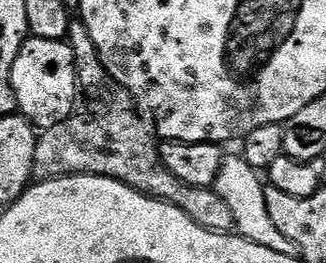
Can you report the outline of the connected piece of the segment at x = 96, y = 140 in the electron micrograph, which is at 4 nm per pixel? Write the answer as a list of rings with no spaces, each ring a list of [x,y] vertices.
[[[81,19],[71,20],[68,40],[74,52],[78,87],[84,101],[86,97],[86,106],[83,109],[81,106],[68,119],[56,123],[56,127],[45,130],[39,136],[34,160],[35,178],[50,181],[53,177],[71,175],[111,177],[137,193],[180,207],[188,219],[208,231],[233,234],[236,229],[234,216],[228,203],[224,203],[218,193],[213,189],[180,183],[180,179],[164,167],[155,130],[136,108],[130,92],[102,66],[102,60],[98,58],[96,47],[88,35],[88,27]]]

